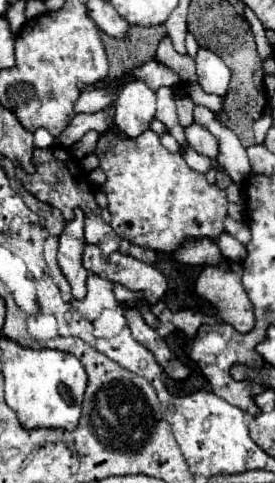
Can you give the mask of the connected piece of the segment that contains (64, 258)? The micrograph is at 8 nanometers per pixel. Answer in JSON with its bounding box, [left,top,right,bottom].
[57,209,87,299]

